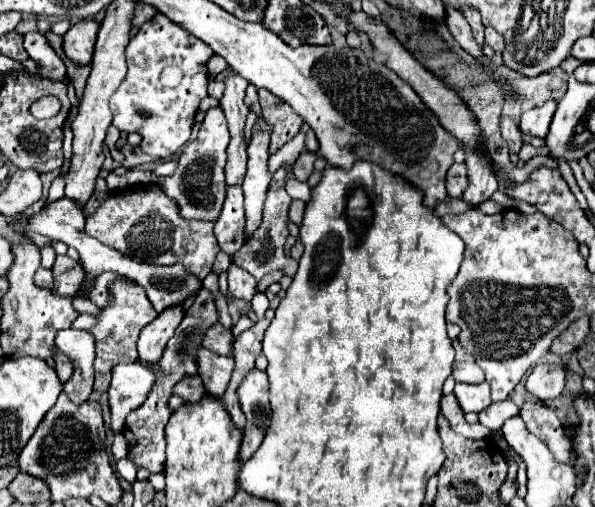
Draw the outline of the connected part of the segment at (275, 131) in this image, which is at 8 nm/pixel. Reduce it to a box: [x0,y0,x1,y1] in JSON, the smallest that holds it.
[258,90,302,154]

